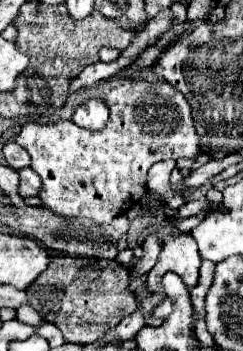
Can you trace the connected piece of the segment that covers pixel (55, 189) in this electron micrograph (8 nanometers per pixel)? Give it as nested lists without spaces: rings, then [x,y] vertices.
[[[127,80],[121,86],[113,88],[105,100],[111,116],[107,128],[101,132],[89,132],[79,128],[73,122],[57,124],[25,124],[17,136],[17,144],[31,154],[31,168],[41,176],[41,206],[53,214],[67,218],[89,218],[101,226],[109,224],[115,216],[127,212],[147,194],[147,172],[155,162],[161,160],[179,160],[179,158],[197,158],[201,154],[199,136],[191,118],[191,108],[169,82],[145,82],[145,80]]]

